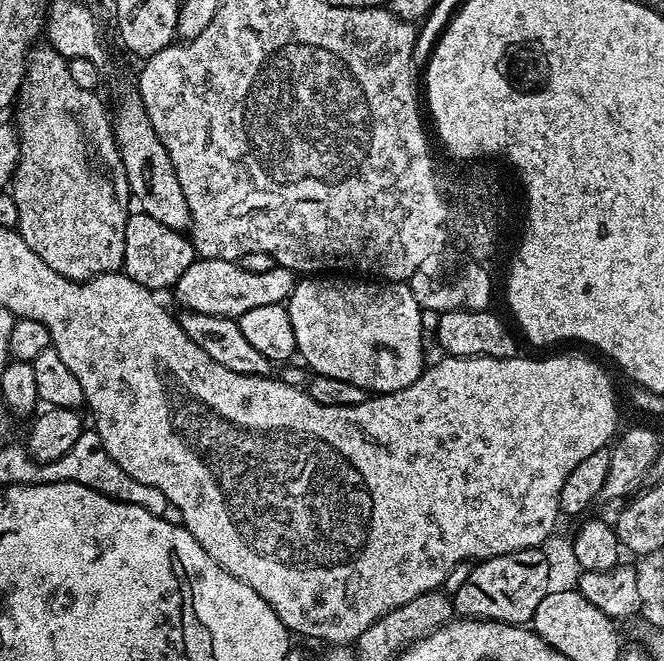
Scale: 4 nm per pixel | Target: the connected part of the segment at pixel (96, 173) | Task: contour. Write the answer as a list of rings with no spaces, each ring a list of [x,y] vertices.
[[[51,46],[40,47],[33,47],[30,53],[30,63],[26,68],[26,79],[20,86],[20,95],[14,105],[14,113],[16,112],[14,123],[17,132],[20,134],[20,157],[16,163],[16,172],[12,175],[10,185],[14,203],[18,205],[16,228],[26,242],[26,246],[30,246],[30,250],[34,250],[34,254],[38,254],[38,258],[42,258],[42,262],[46,262],[46,266],[50,266],[50,270],[54,270],[66,278],[82,281],[103,272],[119,272],[124,267],[123,236],[130,215],[130,208],[128,208],[130,193],[126,170],[122,166],[122,158],[116,145],[116,135],[112,133],[109,109],[108,112],[104,109],[104,104],[99,100],[99,95],[96,92],[82,90],[82,86],[78,86],[74,82],[74,78],[70,78],[68,61],[64,57],[58,55]]]

